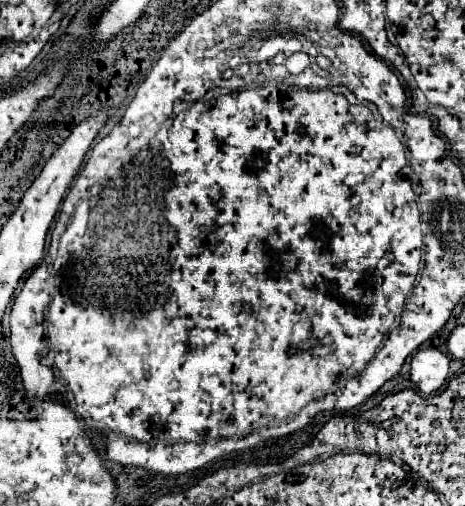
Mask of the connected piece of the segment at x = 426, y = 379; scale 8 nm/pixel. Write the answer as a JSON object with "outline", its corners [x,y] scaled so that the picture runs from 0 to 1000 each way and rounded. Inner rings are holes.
{"outline":[[[940,688],[901,692],[884,711],[884,751],[905,779],[931,779],[961,747],[966,708]]]}

